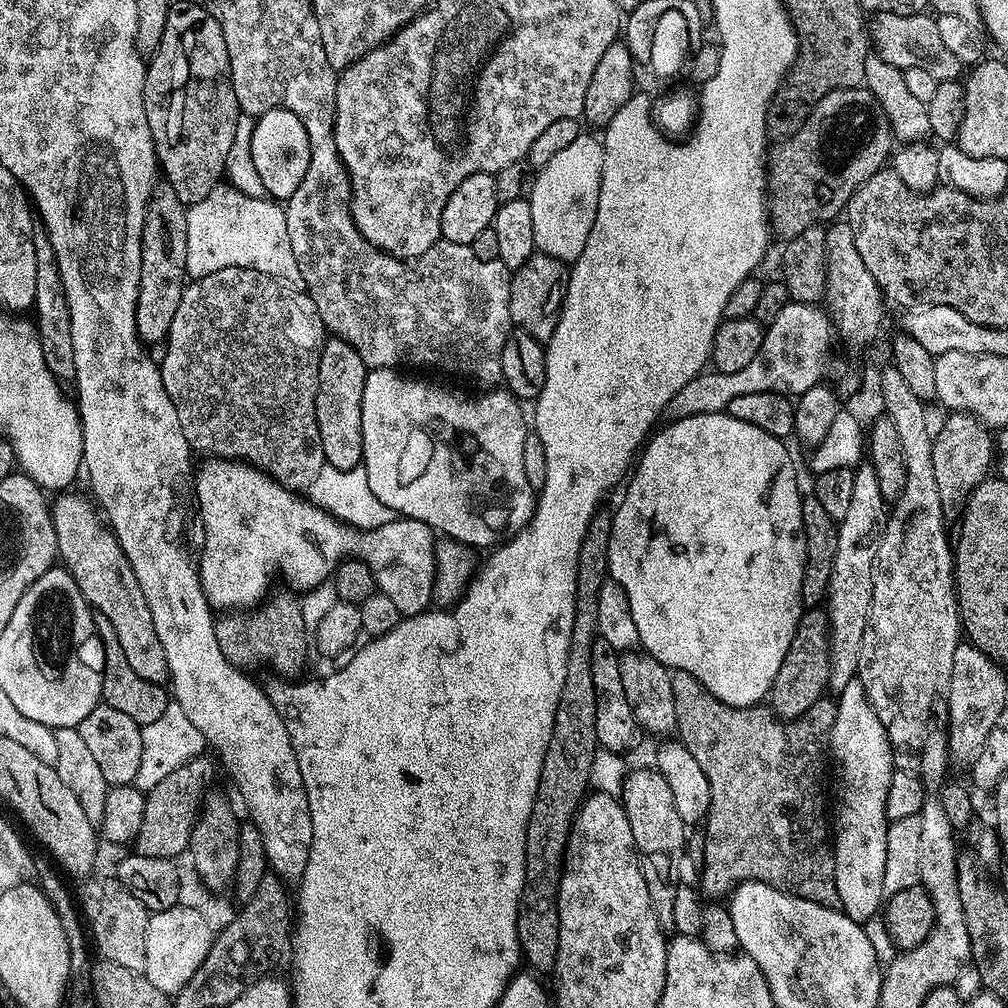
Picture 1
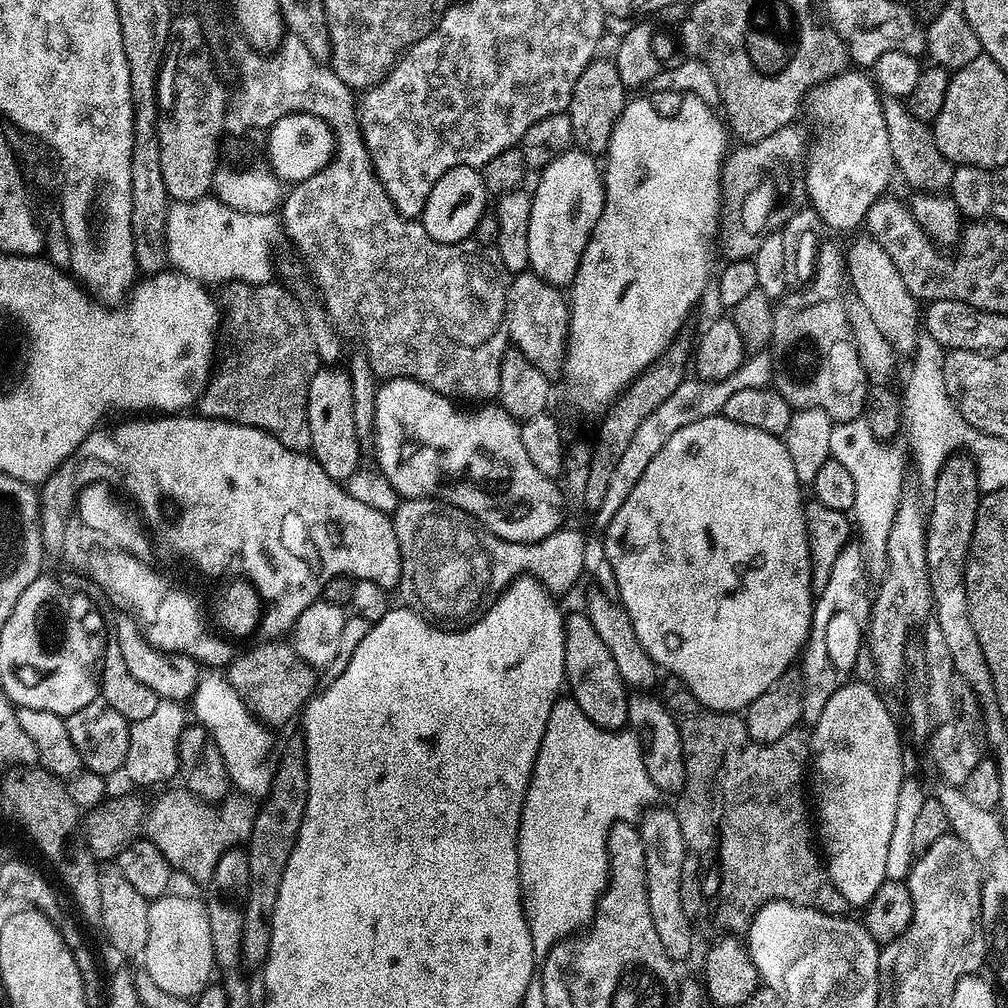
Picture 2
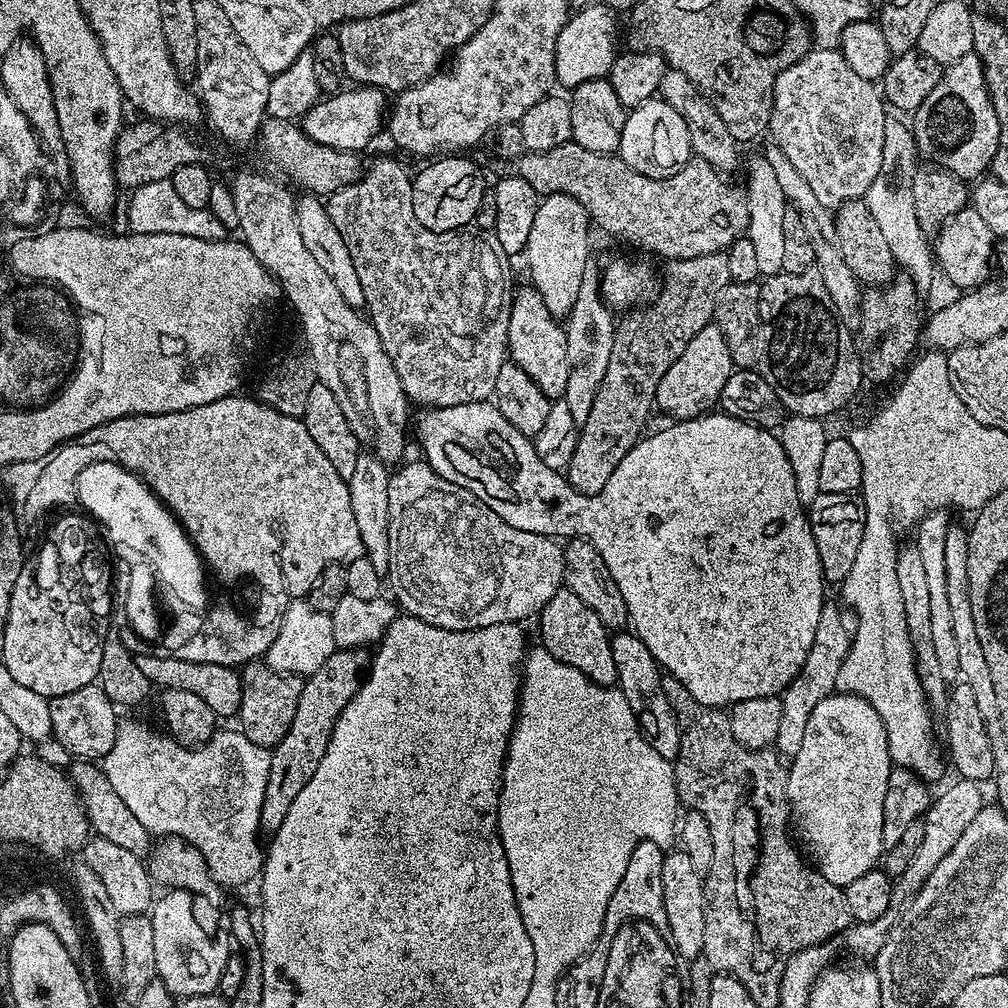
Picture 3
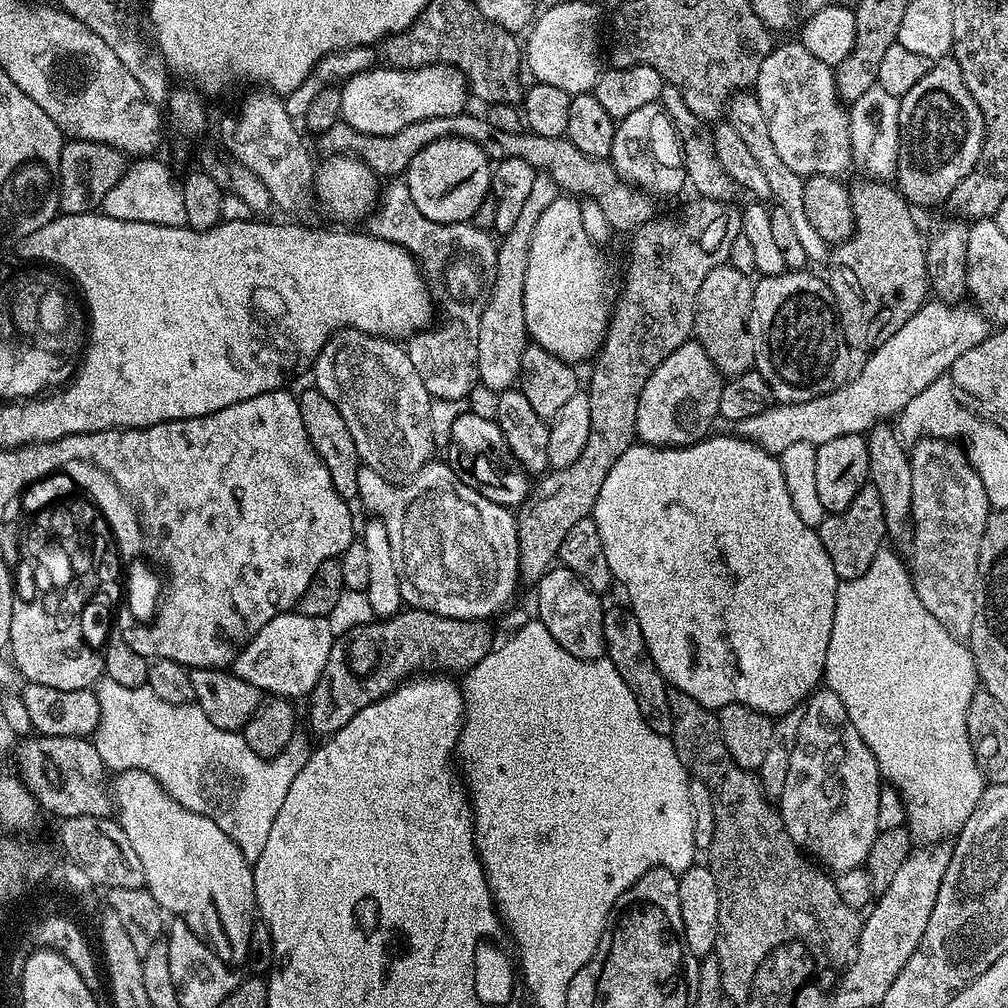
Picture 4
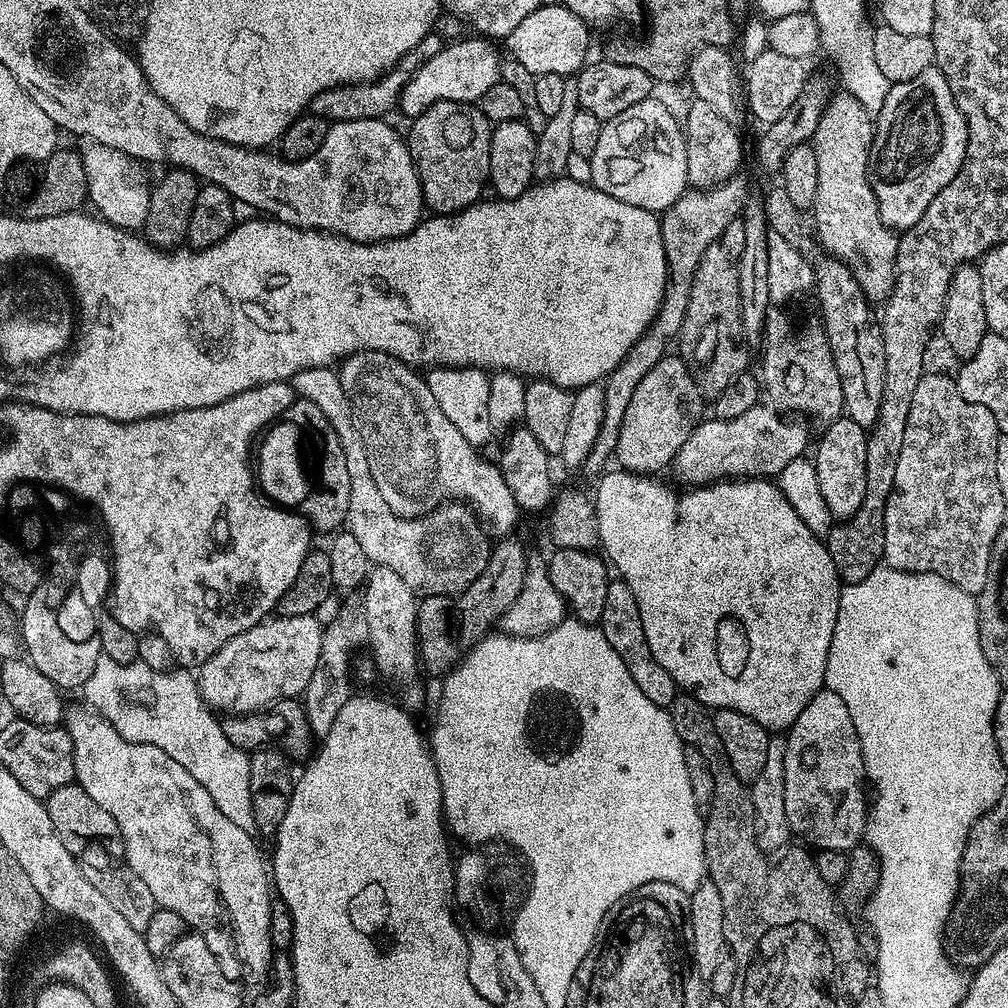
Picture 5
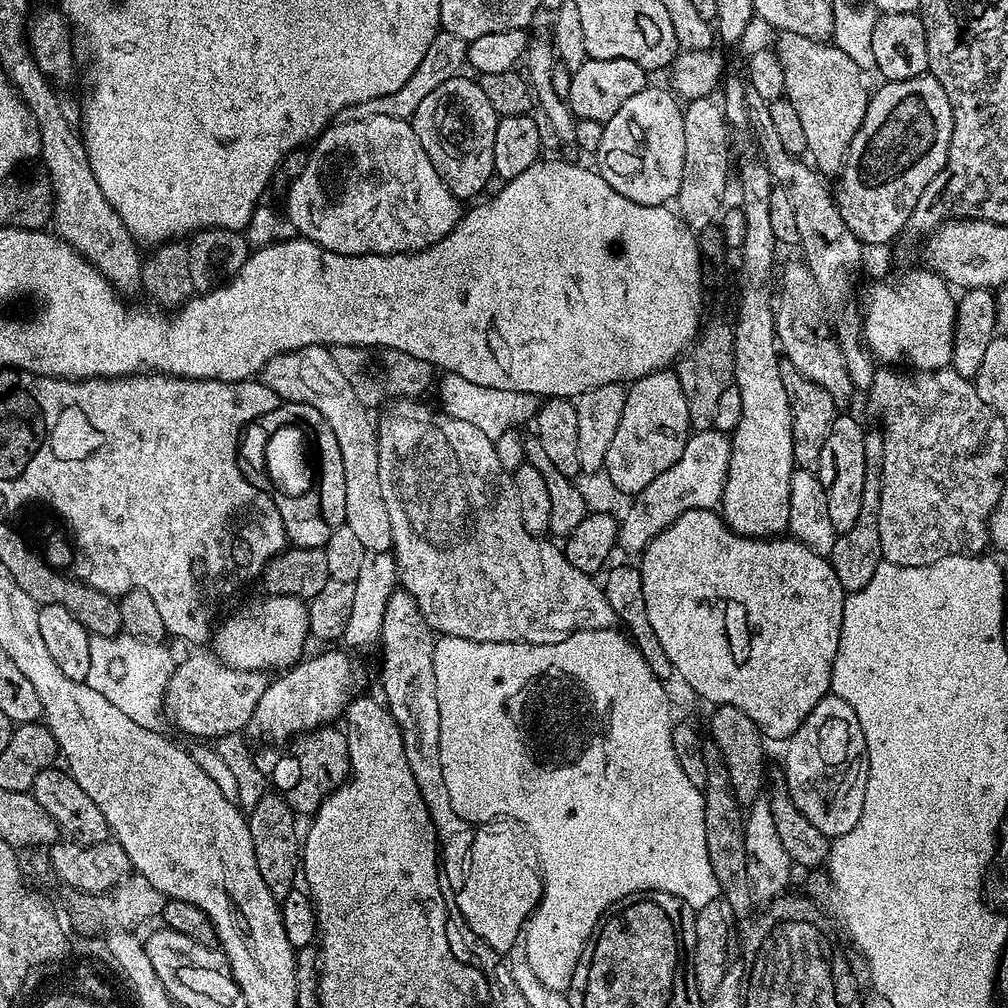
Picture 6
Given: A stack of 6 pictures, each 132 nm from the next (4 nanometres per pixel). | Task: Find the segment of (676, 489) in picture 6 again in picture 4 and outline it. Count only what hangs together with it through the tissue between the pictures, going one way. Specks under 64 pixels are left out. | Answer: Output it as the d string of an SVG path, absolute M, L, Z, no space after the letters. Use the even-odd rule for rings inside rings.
M929 299L914 314L914 318L908 319L891 338L886 338L882 346L872 349L865 359L869 360L860 368L860 376L853 375L841 388L835 388L832 392L822 394L818 398L810 398L806 402L773 403L772 407L762 410L762 414L754 414L754 418L735 421L735 435L757 444L759 448L765 448L767 452L779 454L793 442L810 442L819 446L830 442L830 438L838 438L842 434L867 433L876 423L887 421L903 412L910 398L918 398L918 394L922 394L922 390L926 390L930 382L945 375L952 369L954 362L958 362L962 354L966 354L966 350L974 350L974 346L978 346L978 342L982 342L989 334L990 321L979 307L968 302L944 304L941 300Z

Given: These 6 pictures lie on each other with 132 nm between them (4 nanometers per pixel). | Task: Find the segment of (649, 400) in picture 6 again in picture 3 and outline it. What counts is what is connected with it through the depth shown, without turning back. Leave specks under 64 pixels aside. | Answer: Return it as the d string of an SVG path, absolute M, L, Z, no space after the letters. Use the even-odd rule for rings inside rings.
M715 322L706 325L694 338L690 338L690 346L682 350L678 362L662 374L662 382L658 382L655 407L673 421L693 420L715 409L720 403L722 386L731 378L734 365L730 358L730 350L726 346L726 338Z

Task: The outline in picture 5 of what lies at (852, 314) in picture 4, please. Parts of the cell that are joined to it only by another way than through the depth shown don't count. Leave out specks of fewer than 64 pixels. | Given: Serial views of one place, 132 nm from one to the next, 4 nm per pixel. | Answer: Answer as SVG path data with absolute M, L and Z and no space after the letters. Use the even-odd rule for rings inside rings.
M836 94L828 101L818 128L810 138L814 158L818 162L818 194L814 213L816 212L816 232L820 235L820 244L828 251L825 253L831 254L852 271L852 277L860 283L860 289L864 291L867 300L884 302L896 281L898 236L886 226L886 222L882 222L882 214L878 214L878 198L874 198L874 190L870 186L868 159L872 153L873 131L873 117L858 99L847 94Z

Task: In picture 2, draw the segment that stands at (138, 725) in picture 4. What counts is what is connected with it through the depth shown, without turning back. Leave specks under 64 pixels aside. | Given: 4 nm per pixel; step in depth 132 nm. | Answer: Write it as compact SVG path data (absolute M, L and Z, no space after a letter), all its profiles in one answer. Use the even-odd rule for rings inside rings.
M177 786L173 792L164 792L153 804L146 816L146 824L152 833L152 843L162 850L162 854L177 873L185 872L192 880L207 882L218 866L218 858L228 848L243 845L252 833L253 805L243 795L232 794L219 805L215 812L211 803L205 802L193 792Z

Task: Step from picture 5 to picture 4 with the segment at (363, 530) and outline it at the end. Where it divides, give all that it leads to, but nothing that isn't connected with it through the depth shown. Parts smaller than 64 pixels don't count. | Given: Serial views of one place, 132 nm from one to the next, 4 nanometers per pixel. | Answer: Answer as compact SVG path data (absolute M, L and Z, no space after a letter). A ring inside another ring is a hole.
M433 458L427 464L420 467L418 481L420 480L420 496L411 496L411 483L393 482L380 476L367 466L361 466L358 470L358 500L369 508L371 515L377 520L381 520L386 528L386 534L390 536L390 550L394 550L394 562L398 570L398 582L400 583L400 599L408 608L417 608L433 612L435 616L445 616L455 620L488 620L496 616L512 600L512 595L516 592L516 584L521 583L520 579L520 543L518 542L518 530L516 529L516 517L503 504L490 502L478 490L466 486L458 474L443 459Z

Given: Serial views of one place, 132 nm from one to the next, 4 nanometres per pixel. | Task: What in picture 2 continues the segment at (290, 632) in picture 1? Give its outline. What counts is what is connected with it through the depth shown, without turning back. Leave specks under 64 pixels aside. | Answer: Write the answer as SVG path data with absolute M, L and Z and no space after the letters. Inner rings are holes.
M265 639L265 644L256 644L253 648L241 651L226 669L230 686L242 698L242 702L252 711L253 716L269 729L277 730L283 724L299 717L304 711L305 704L316 695L317 669L310 665L293 650L287 639Z

